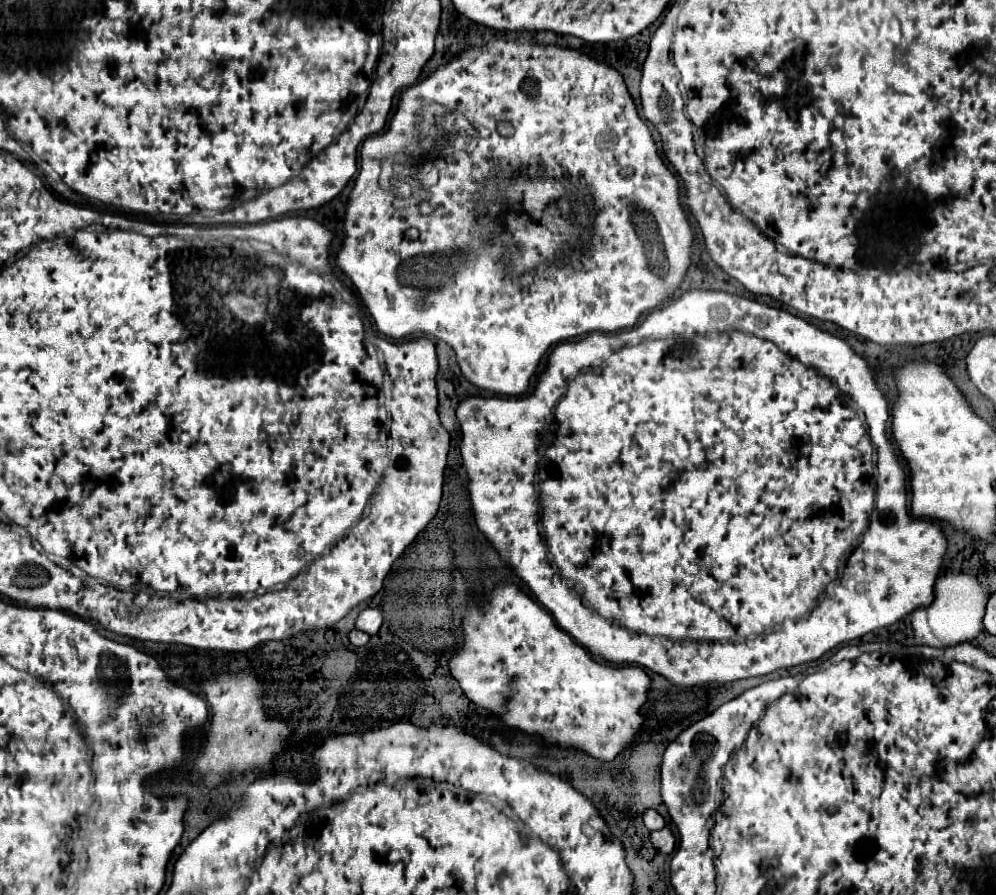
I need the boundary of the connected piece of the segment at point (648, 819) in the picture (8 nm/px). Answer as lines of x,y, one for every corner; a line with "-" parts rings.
650,808
650,810
646,810
642,818
644,818
644,824
646,824
646,828
648,828
650,832
652,832
652,830
660,830
660,828
664,828
664,826
666,826
664,818
662,818
656,810
652,810
652,808

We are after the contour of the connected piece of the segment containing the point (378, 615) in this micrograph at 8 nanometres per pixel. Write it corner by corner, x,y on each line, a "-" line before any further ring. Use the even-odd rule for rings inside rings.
364,608
356,620
356,628
370,636
380,630
380,624
382,624
382,612
376,608

